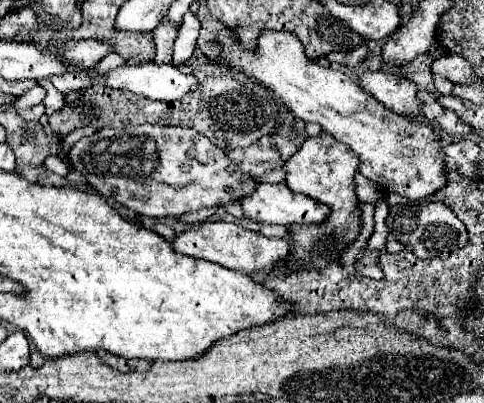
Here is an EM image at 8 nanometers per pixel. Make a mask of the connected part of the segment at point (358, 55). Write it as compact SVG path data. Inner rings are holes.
M366 44L364 46L358 46L358 48L354 48L354 50L350 50L350 52L332 52L332 54L328 54L326 58L330 60L330 62L336 62L336 64L342 64L342 66L356 66L356 64L360 64L364 58L368 56L368 48L366 48Z

